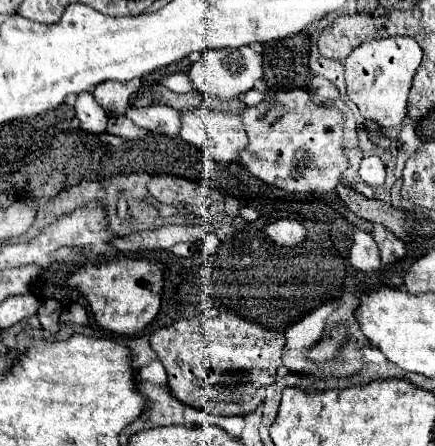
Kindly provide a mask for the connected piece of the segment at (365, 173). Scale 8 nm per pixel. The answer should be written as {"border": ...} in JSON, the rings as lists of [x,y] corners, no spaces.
{"border":[[[375,154],[363,156],[361,168],[359,168],[359,176],[363,178],[363,182],[367,182],[373,188],[381,186],[385,182],[385,166],[379,160],[379,156],[375,156]]]}

